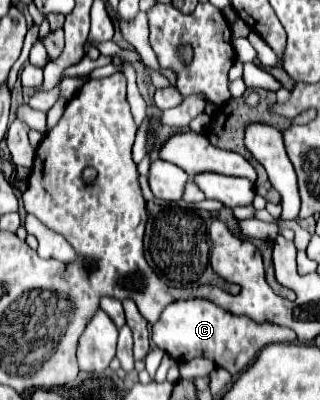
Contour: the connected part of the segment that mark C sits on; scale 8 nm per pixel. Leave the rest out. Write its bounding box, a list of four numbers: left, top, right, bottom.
[151,300,297,376]

